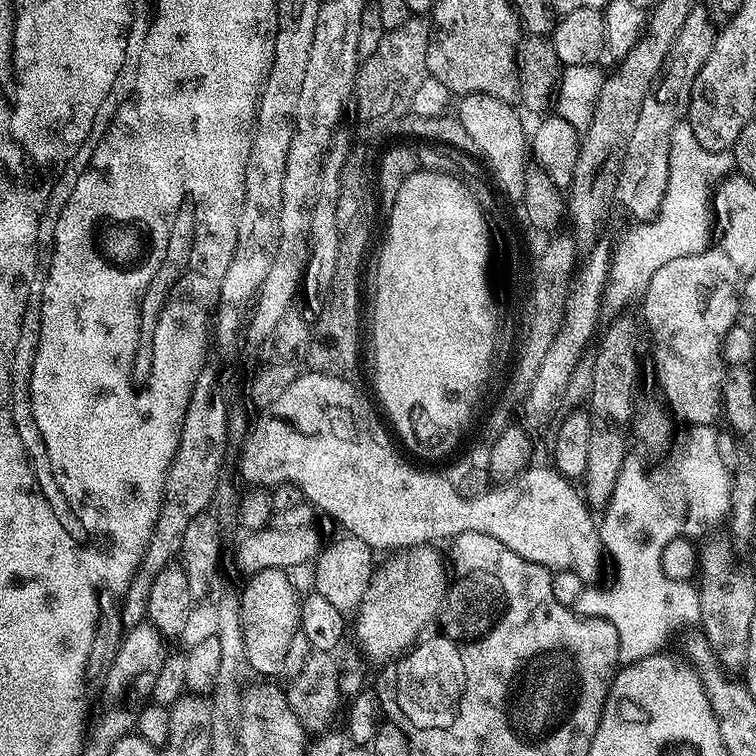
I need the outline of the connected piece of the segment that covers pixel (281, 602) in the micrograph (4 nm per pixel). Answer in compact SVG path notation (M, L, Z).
M263 568L247 577L248 585L239 593L242 638L246 642L249 669L260 678L280 676L290 641L300 631L301 593L296 593L292 580L283 568Z

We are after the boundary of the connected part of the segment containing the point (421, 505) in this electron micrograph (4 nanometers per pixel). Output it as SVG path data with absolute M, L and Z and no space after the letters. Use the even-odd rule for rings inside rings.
M305 371L290 386L286 387L286 390L275 399L272 405L259 413L261 416L254 420L248 435L244 437L242 441L244 449L240 452L240 472L248 479L247 483L249 485L275 486L277 484L293 484L298 486L298 490L302 490L305 501L313 509L319 510L321 508L330 519L337 520L344 527L343 531L347 535L366 542L366 546L373 550L379 550L379 548L403 550L416 548L419 544L432 546L440 542L436 540L448 542L462 534L473 532L474 534L486 534L490 538L498 538L498 542L502 542L502 546L506 546L506 550L514 550L514 554L526 558L526 562L534 562L538 566L542 566L552 572L569 572L585 582L591 582L591 580L599 578L600 563L605 563L606 553L604 551L604 543L600 541L598 520L593 511L585 504L583 495L578 491L577 485L575 488L572 485L575 483L569 477L556 471L555 467L552 466L548 466L548 468L535 468L535 466L532 466L521 472L515 480L496 487L498 489L494 492L486 490L481 496L462 498L456 493L451 479L448 481L446 477L439 476L436 472L419 472L418 469L411 468L410 465L404 464L403 458L398 453L391 452L382 441L376 440L375 434L364 425L363 418L356 413L356 392L352 389L350 381L351 379L342 376L327 376L321 372Z

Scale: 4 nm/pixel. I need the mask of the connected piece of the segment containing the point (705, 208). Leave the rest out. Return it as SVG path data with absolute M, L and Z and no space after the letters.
M688 123L674 126L670 174L659 212L647 222L633 223L629 232L621 234L616 249L611 249L608 279L602 293L602 308L609 312L609 317L619 317L635 300L643 301L646 286L658 266L666 266L666 262L674 262L679 256L706 251L714 236L714 185L733 168L728 152L711 152L698 146L698 138L694 138Z

